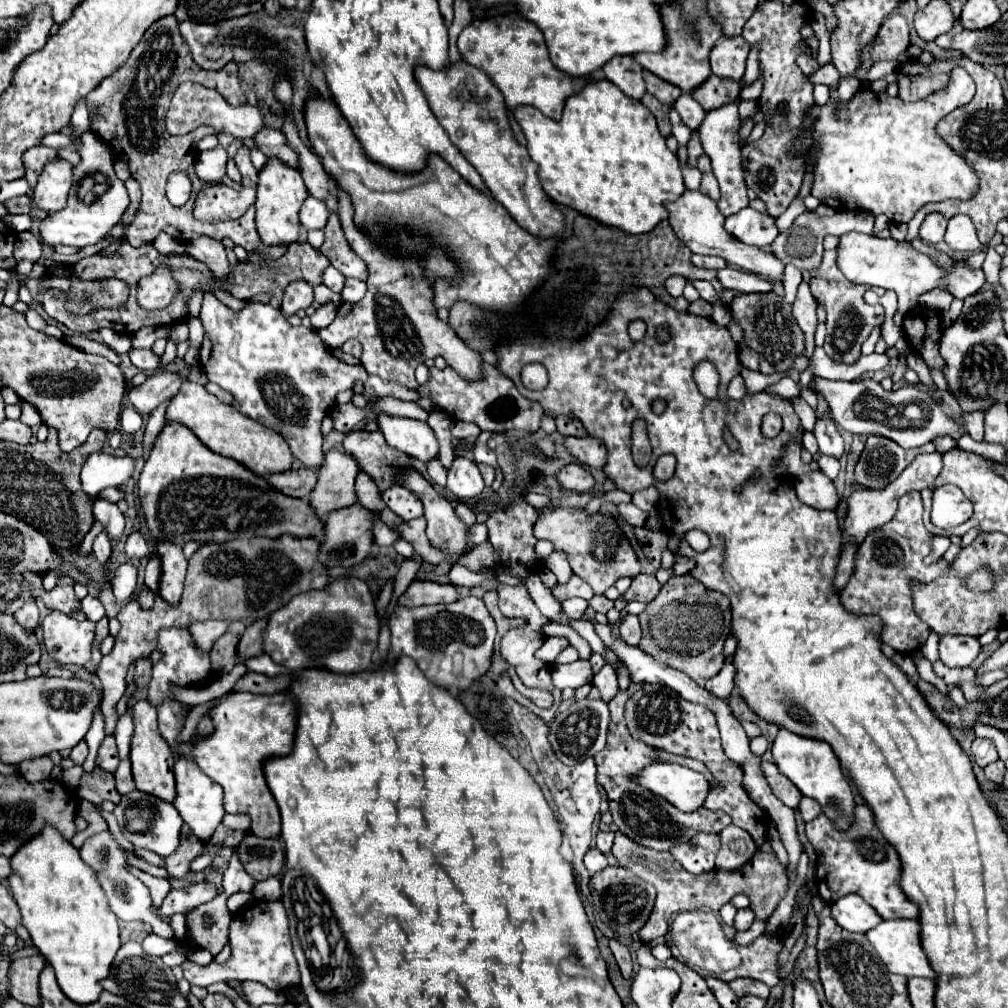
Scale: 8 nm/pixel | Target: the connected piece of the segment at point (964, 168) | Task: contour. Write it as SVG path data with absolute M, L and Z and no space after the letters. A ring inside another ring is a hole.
M953 67L953 69L951 69L947 87L943 87L941 91L935 91L933 95L929 95L929 97L925 97L925 99L919 99L919 101L915 101L915 103L903 103L903 101L897 99L897 97L887 97L885 93L873 93L873 91L869 91L867 87L861 87L847 103L843 103L841 99L839 99L837 103L835 103L833 99L829 99L825 105L817 105L817 103L815 103L815 105L809 109L809 115L807 115L805 121L803 121L803 127L801 127L799 137L795 137L795 145L793 145L791 153L797 155L797 157L801 157L803 163L805 163L805 167L813 165L811 195L817 197L823 205L829 205L829 207L833 207L835 211L867 211L867 213L873 213L873 215L881 215L881 213L883 213L883 215L887 215L889 221L893 221L893 223L907 223L907 221L915 215L915 211L917 211L919 207L923 207L925 203L945 201L945 199L969 199L969 195L973 195L973 193L977 191L977 175L975 175L975 171L973 171L955 151L951 151L949 145L947 145L947 143L937 135L937 131L935 131L935 125L937 125L937 121L939 121L941 117L945 117L947 113L951 113L953 107L959 107L959 105L969 103L973 95L975 95L975 83L973 83L971 75L969 75L963 67ZM805 135L811 135L811 145L803 145L803 137L805 137Z

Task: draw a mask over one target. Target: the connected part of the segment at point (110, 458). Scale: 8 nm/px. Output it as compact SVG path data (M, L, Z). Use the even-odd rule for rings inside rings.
M91 453L81 469L83 491L89 497L97 497L105 487L120 487L131 479L135 471L135 459L129 455L117 457L109 453Z

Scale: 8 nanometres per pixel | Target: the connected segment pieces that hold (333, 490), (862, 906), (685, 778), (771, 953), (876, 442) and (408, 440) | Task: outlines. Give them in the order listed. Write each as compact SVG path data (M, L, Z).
M336 449L325 454L325 465L319 469L319 481L309 495L309 503L317 515L327 515L357 503L355 477L359 471L357 461L349 454Z
M845 895L833 901L831 915L839 927L853 933L867 933L881 921L877 911L873 911L873 907L869 907L859 895Z
M651 763L637 775L637 783L653 791L653 795L661 795L681 811L699 809L709 793L705 775L673 763Z
M757 937L751 945L741 947L741 977L763 981L769 987L779 983L777 979L777 953L783 947L783 937L767 939Z
M871 435L867 439L867 445L861 453L861 459L855 467L857 481L863 487L885 487L889 485L917 455L921 453L933 453L933 443L915 447L915 449L903 449L891 439Z
M383 413L377 415L377 421L379 429L385 435L385 441L397 451L413 455L423 463L439 457L439 441L427 423L405 417L391 417Z

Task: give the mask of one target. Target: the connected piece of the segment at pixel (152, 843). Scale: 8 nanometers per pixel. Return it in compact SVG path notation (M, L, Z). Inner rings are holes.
M135 789L129 795L121 797L121 803L117 803L113 813L115 813L117 821L119 821L119 827L121 827L123 835L125 835L125 839L129 843L133 843L135 847L149 849L149 851L153 851L153 853L157 853L161 857L163 855L171 855L177 849L177 845L179 845L179 831L181 831L183 819L181 819L179 811L171 803L167 803L163 799L157 799L157 797L149 795L149 793L141 793L141 791ZM131 825L143 825L145 829L133 831Z

